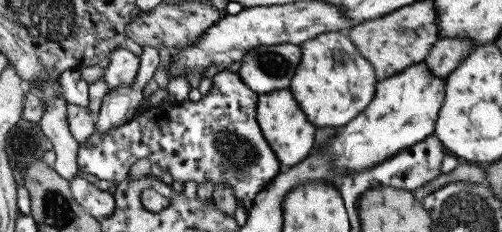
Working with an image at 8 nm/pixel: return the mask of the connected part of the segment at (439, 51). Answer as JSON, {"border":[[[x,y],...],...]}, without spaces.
{"border":[[[439,38],[422,61],[426,71],[437,78],[444,78],[471,53],[475,43],[470,38]]]}

